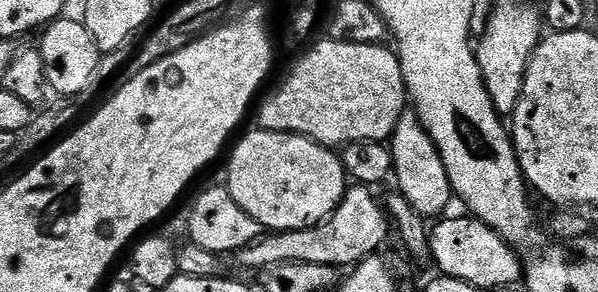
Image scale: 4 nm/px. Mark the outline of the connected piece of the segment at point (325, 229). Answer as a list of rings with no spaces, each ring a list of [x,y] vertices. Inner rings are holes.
[[[366,185],[347,186],[346,195],[340,205],[326,219],[304,229],[263,234],[255,243],[249,243],[248,246],[235,251],[233,262],[238,262],[244,270],[251,273],[284,263],[311,263],[339,269],[350,269],[363,263],[369,255],[379,254],[386,238],[392,235],[392,223],[386,214],[385,206],[370,191],[373,190]]]

